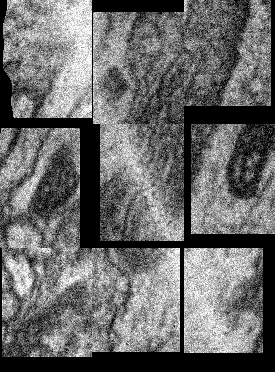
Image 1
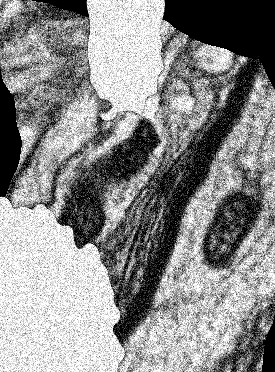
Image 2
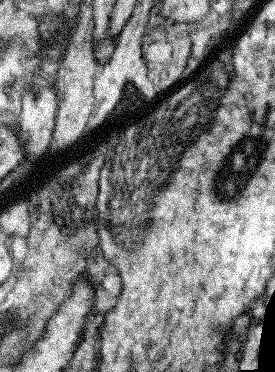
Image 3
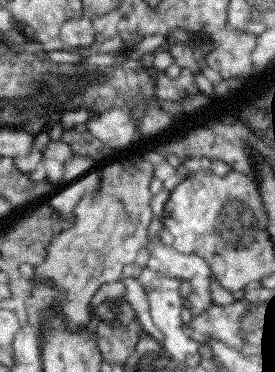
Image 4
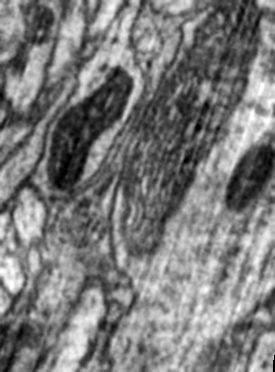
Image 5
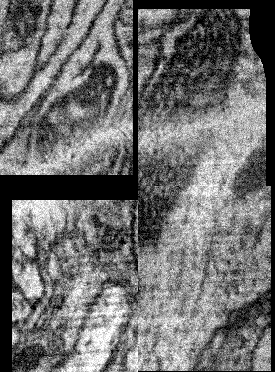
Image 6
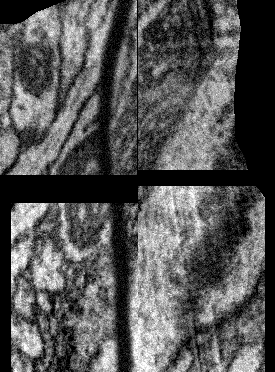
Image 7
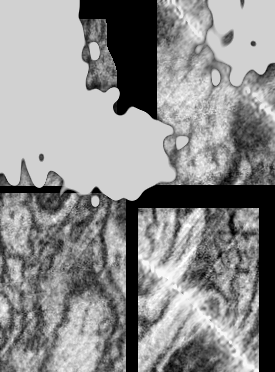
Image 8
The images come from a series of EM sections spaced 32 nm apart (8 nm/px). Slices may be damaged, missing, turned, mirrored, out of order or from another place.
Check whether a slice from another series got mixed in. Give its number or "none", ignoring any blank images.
4

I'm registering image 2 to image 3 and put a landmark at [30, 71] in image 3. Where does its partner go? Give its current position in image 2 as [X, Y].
[34, 93]

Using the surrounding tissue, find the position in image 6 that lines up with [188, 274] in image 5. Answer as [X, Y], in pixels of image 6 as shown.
[193, 269]

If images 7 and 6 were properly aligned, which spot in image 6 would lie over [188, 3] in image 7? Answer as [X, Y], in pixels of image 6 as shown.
[218, 15]

